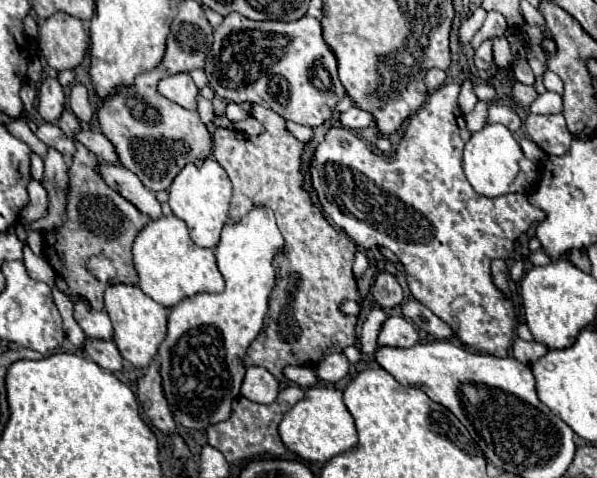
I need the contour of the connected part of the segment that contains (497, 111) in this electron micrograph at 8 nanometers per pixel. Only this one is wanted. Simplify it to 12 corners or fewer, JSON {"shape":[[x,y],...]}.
{"shape":[[491,104],[487,122],[505,124],[511,132],[521,118],[507,104]]}

